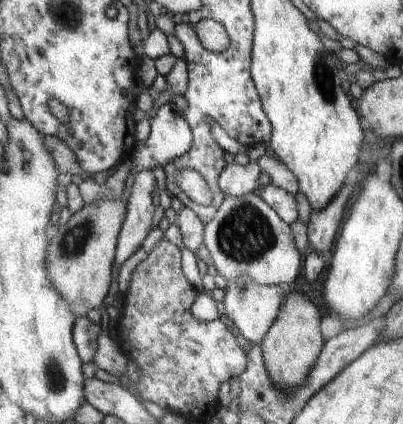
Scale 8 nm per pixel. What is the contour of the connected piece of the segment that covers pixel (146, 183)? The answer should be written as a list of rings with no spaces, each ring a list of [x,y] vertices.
[[[151,171],[136,173],[131,195],[127,202],[126,221],[122,225],[121,237],[118,239],[117,257],[114,259],[114,287],[119,277],[122,265],[131,255],[134,255],[143,245],[147,235],[156,223],[151,197],[157,194],[155,176]]]

